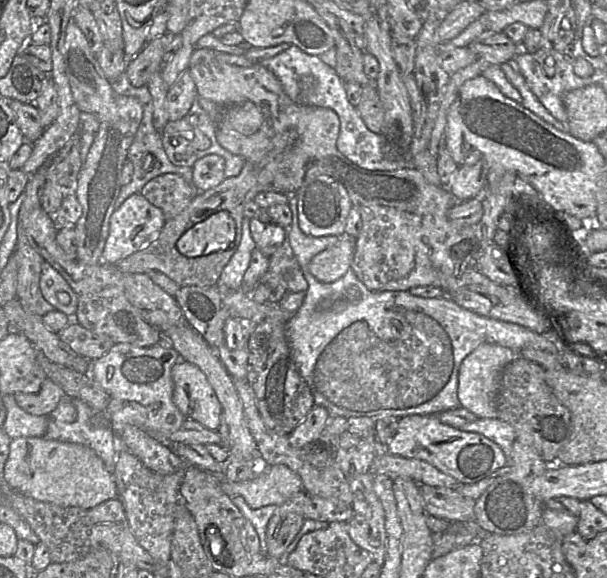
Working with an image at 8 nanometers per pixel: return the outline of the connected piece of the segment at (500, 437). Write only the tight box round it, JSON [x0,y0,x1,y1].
[459,418,517,462]

